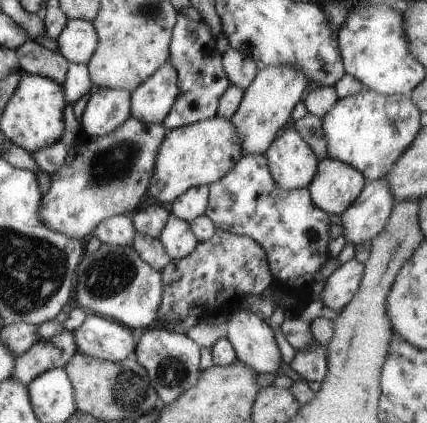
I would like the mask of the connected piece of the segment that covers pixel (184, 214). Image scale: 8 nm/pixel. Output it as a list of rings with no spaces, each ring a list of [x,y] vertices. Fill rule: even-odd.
[[[199,185],[191,187],[170,203],[168,208],[173,216],[186,222],[193,221],[203,215],[207,209],[210,186]]]

